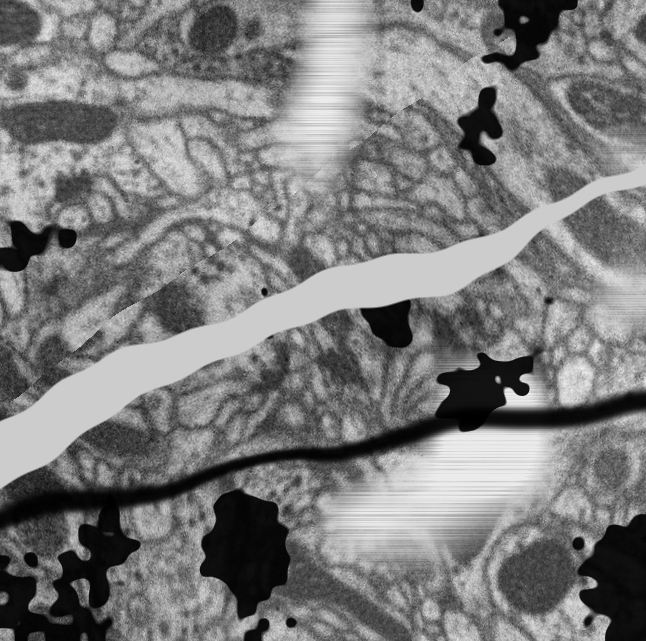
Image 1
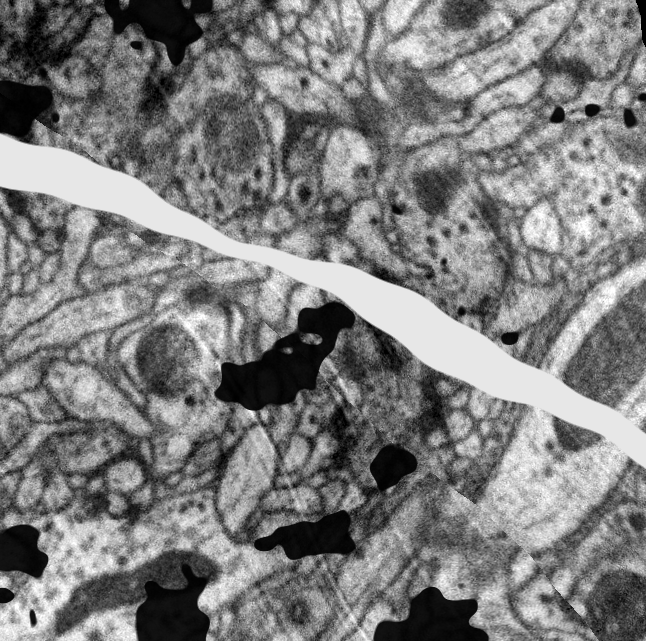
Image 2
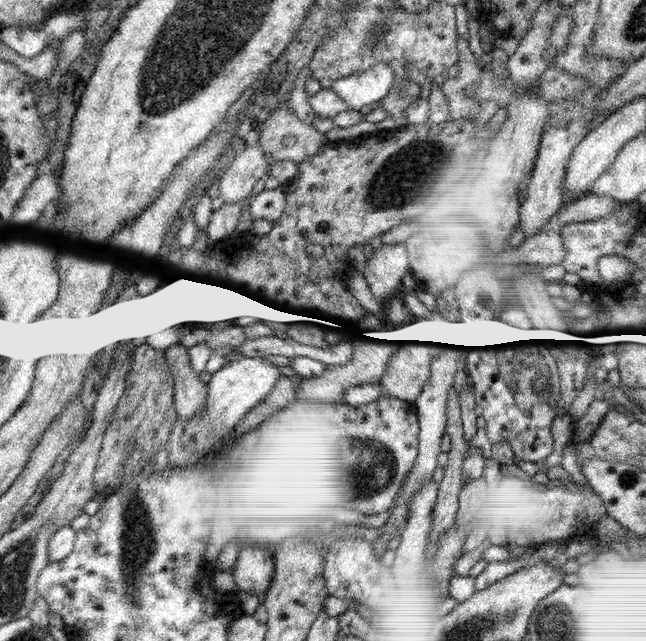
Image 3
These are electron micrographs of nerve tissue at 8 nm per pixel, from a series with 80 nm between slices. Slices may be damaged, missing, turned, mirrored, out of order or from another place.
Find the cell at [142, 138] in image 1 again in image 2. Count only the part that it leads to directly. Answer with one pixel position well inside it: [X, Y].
[250, 470]

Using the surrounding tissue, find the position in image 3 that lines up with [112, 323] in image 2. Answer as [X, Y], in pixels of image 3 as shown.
[407, 510]

